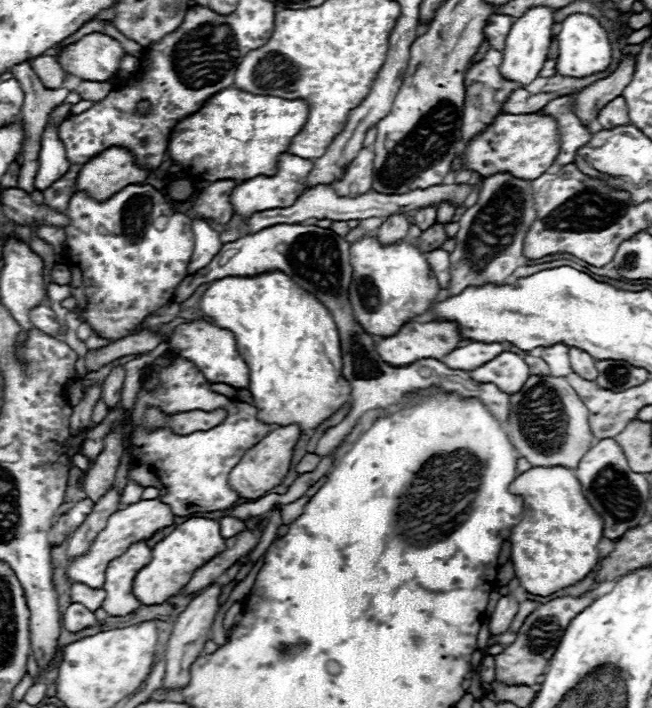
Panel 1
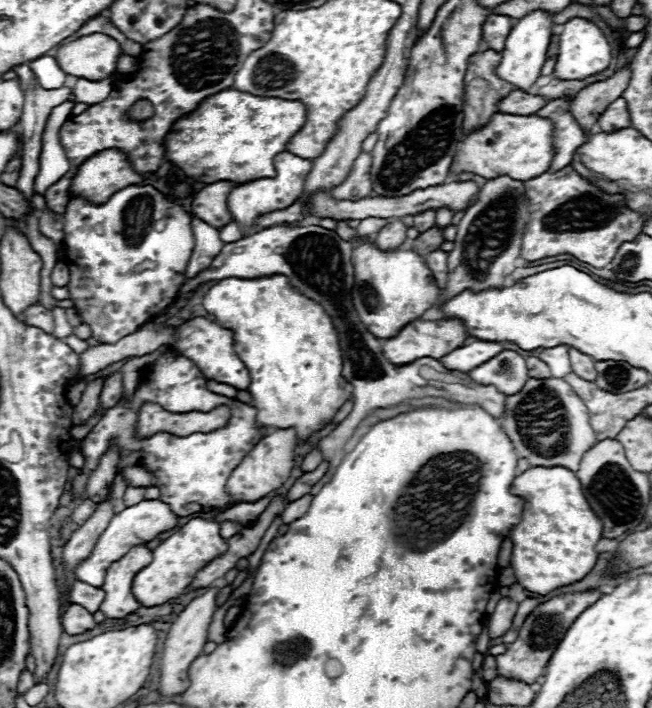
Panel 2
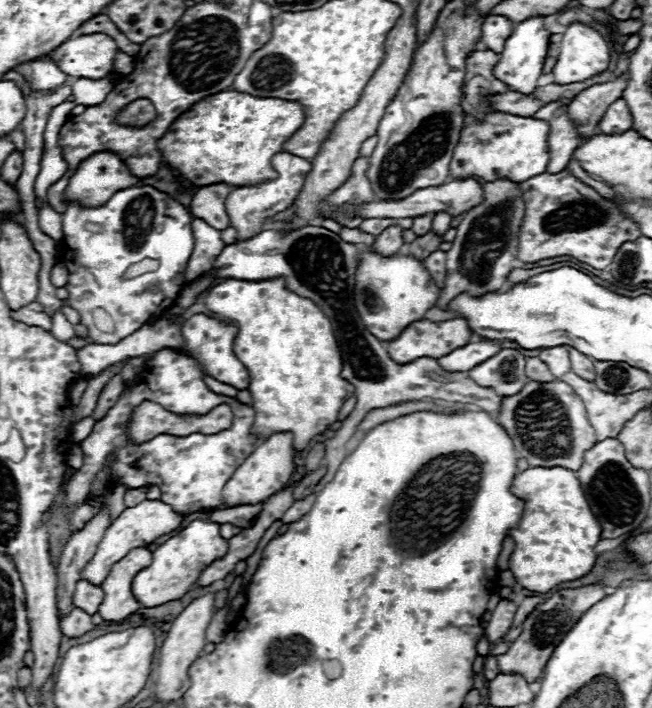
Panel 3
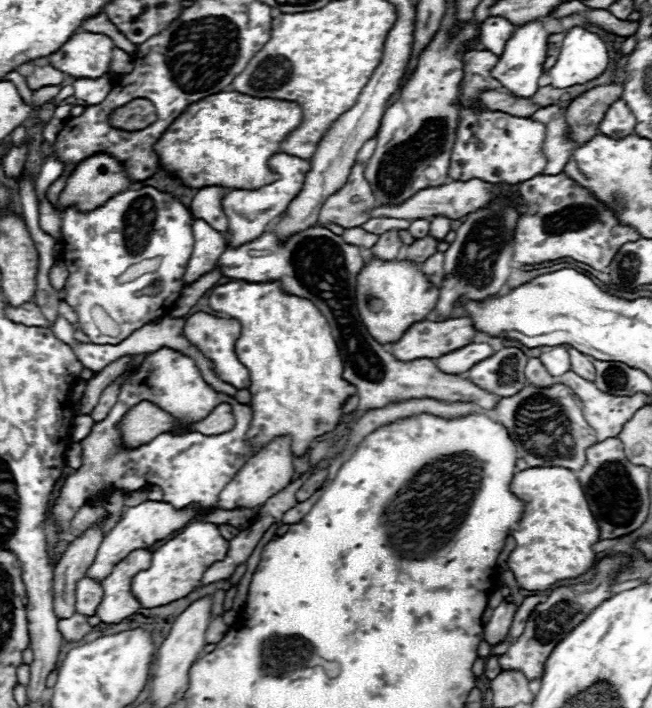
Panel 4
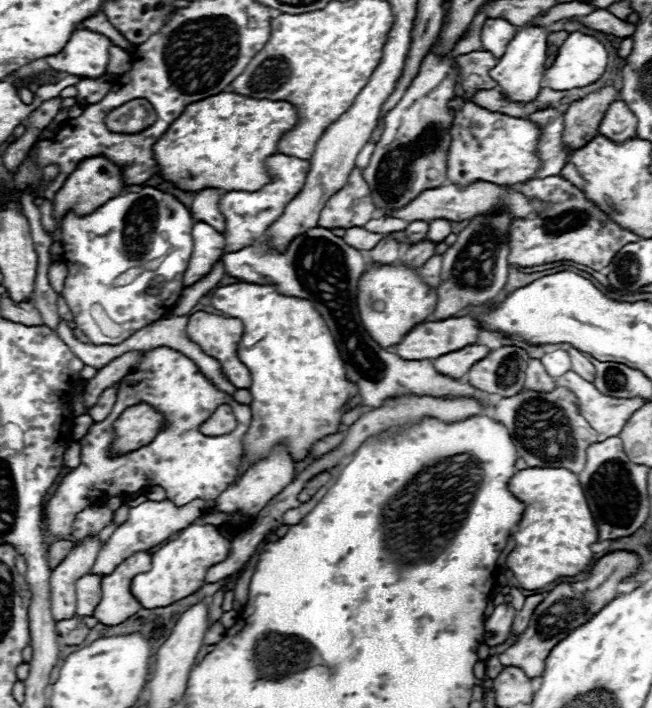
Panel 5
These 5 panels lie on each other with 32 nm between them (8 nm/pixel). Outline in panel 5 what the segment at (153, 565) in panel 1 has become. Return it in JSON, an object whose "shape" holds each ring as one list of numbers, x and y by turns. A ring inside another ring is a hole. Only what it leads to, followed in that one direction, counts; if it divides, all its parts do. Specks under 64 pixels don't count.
{"shape":[[190,524,174,540,170,540,158,552,152,554,152,568,150,572,138,574,132,580,132,594,144,608,164,608,168,604,174,604,176,600,182,600,198,592,206,584,204,572,208,572,212,564,224,560,228,552,230,552,230,540,226,540,216,526]]}

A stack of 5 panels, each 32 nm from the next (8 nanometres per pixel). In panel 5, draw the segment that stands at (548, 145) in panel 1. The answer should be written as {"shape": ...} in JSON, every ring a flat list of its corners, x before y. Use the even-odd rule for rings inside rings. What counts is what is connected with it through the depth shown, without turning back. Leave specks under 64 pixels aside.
{"shape":[[454,96,448,106,454,110,454,122,450,128,452,140,446,160,446,176,452,184,464,188,476,180,488,180,492,184,512,186,528,180,536,172,540,166,536,156,540,128,536,124,524,118,488,112,460,96]]}

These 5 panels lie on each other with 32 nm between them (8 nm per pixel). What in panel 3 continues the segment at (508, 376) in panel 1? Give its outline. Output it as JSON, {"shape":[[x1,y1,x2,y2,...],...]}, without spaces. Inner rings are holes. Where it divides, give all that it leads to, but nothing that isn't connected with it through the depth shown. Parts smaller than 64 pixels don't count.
{"shape":[[504,348,496,356,468,370,468,376,482,388,494,388,500,396,512,396,524,388,526,356,514,348]]}

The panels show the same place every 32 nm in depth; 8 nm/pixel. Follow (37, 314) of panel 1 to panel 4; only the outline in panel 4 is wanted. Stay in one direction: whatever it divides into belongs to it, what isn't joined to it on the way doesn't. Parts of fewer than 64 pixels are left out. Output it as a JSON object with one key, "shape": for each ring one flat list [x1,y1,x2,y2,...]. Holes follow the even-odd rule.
{"shape":[[6,302,6,316,8,316,12,322,20,322,20,324,26,324,26,326,44,326,44,328,50,326,50,324,44,320,40,308,38,308,34,302,22,304,20,308,12,308,12,306]]}

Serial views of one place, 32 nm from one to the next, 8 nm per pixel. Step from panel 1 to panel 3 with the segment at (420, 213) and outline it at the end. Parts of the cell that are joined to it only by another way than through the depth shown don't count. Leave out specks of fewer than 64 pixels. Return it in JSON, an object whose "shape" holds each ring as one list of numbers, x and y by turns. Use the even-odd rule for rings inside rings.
{"shape":[[420,216,420,218,414,218,410,230,416,236,424,236,426,232,430,232,430,226,432,226,432,216]]}

